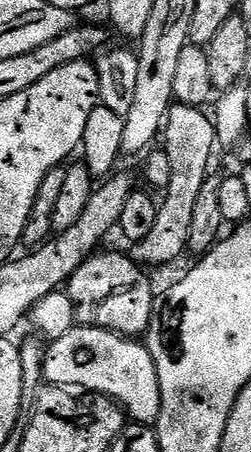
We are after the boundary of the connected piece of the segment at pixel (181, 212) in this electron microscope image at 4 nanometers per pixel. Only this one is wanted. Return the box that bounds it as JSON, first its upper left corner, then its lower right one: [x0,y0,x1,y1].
[129,106,217,267]

